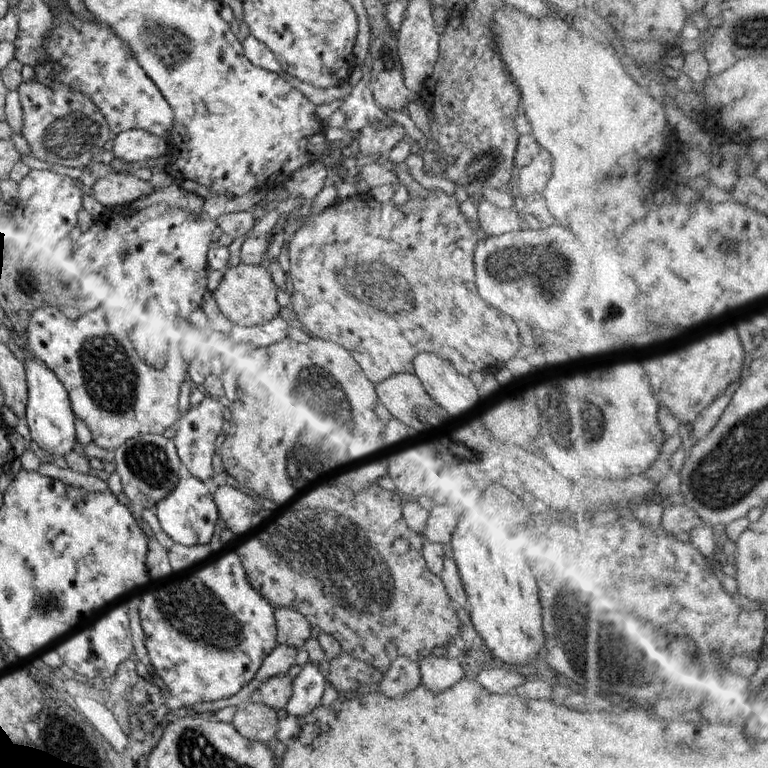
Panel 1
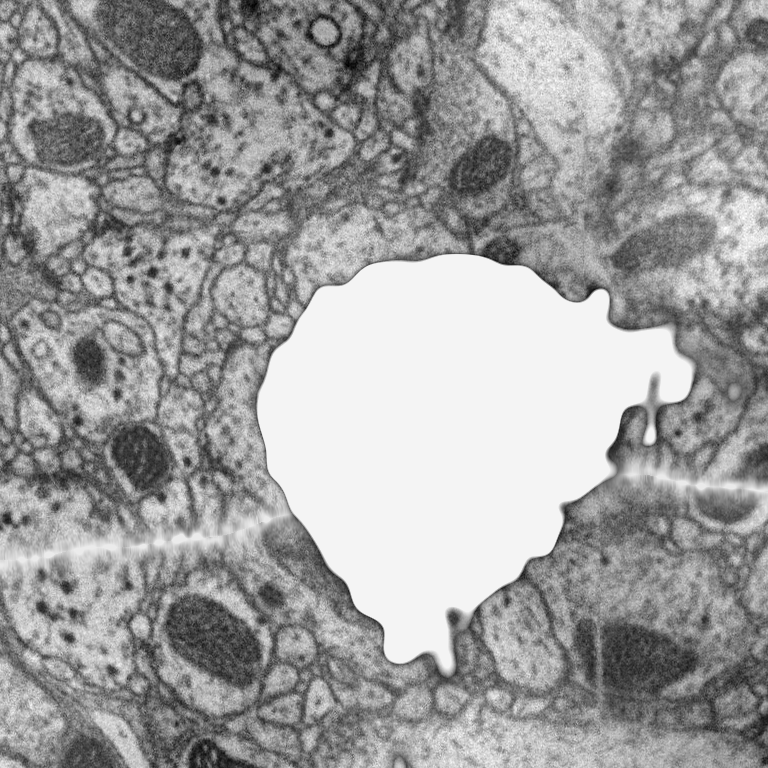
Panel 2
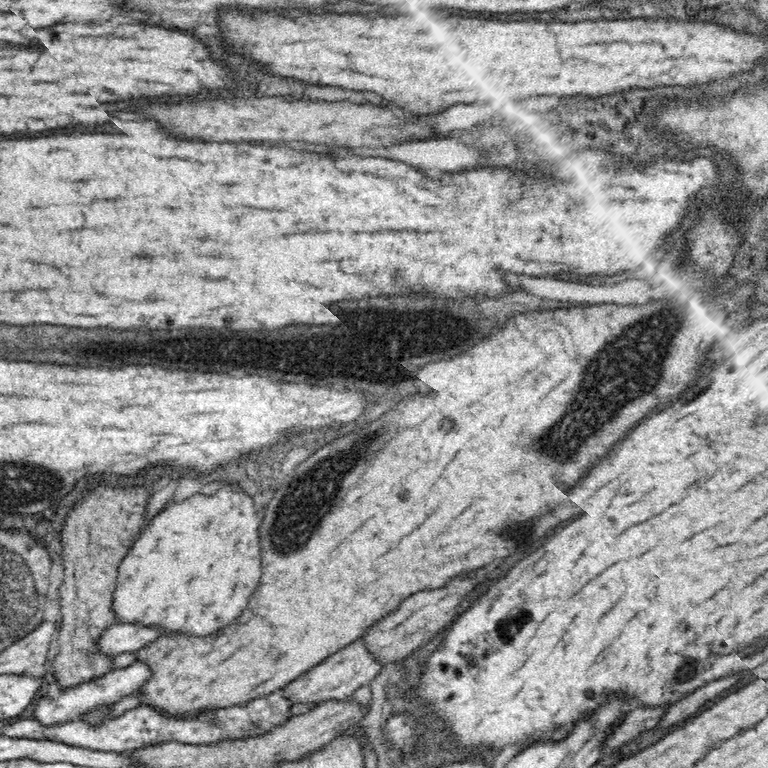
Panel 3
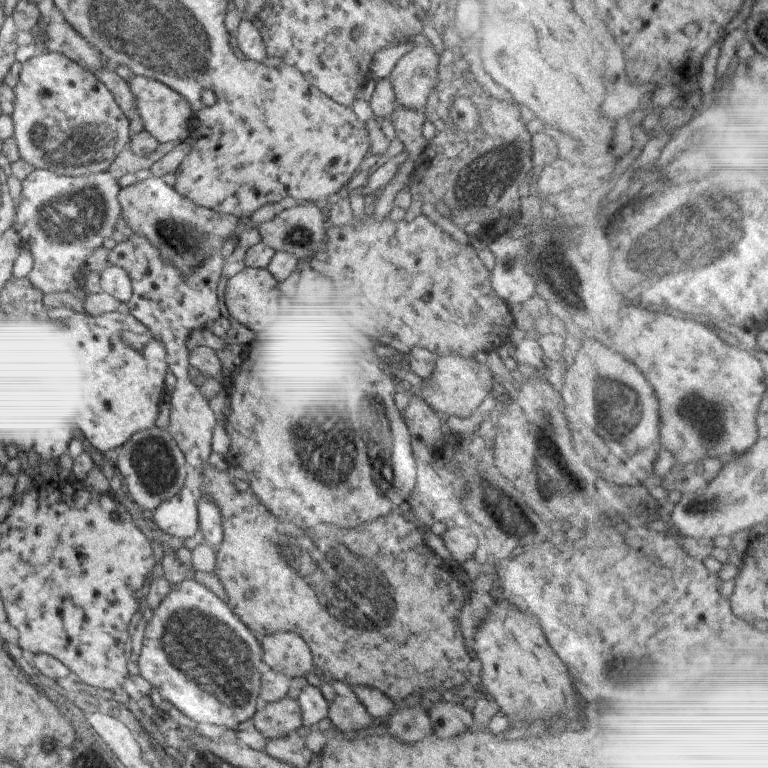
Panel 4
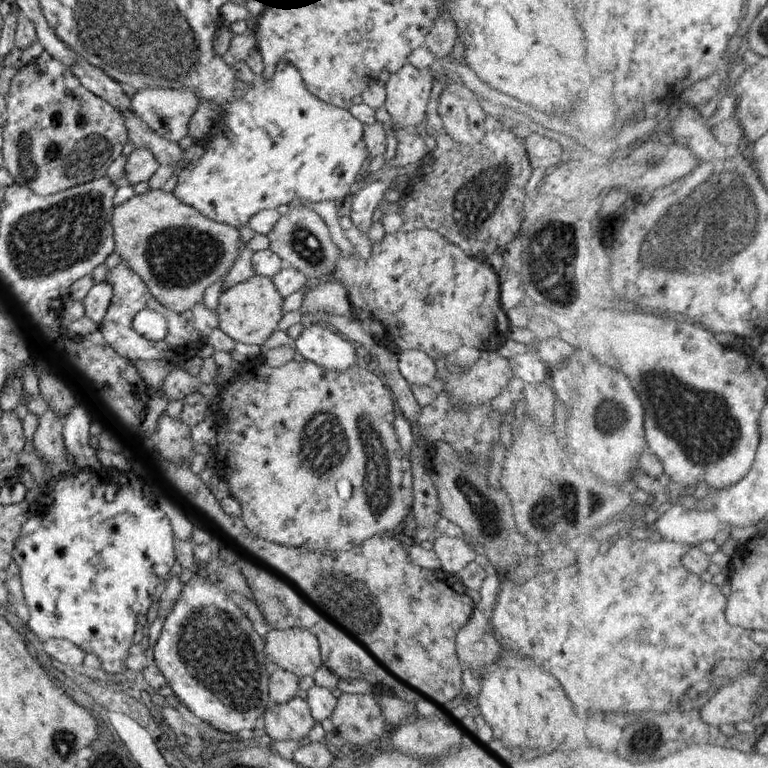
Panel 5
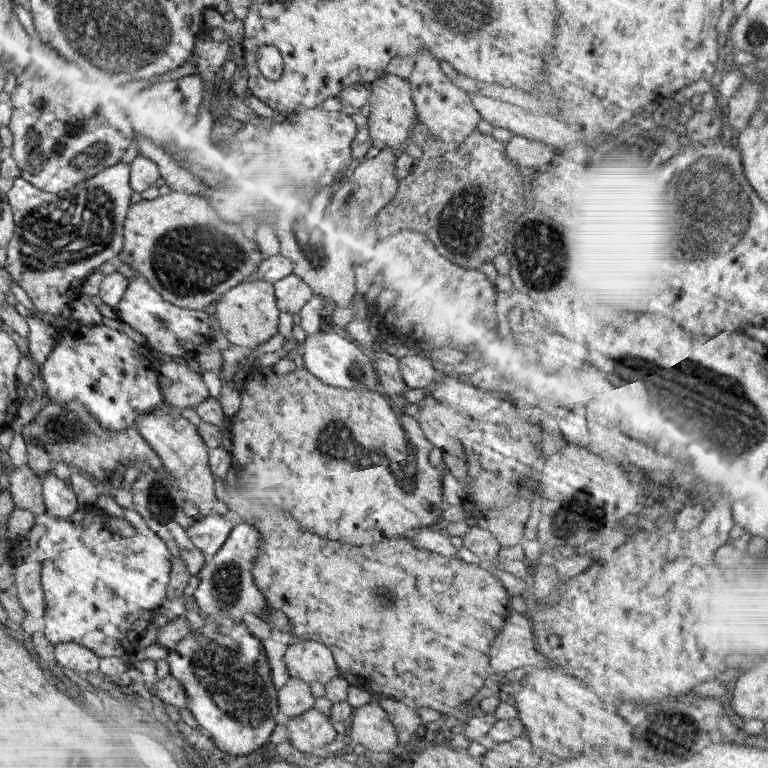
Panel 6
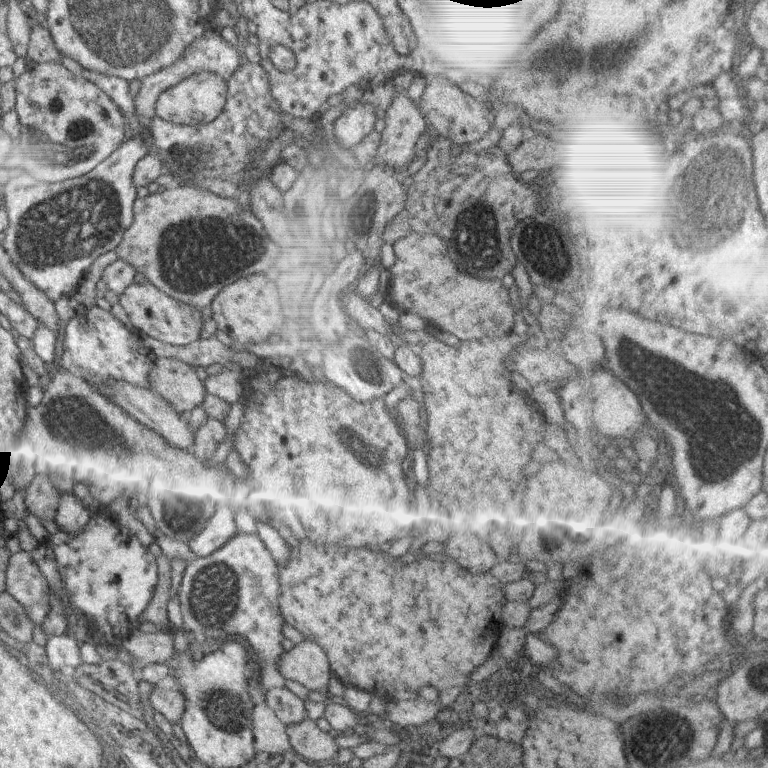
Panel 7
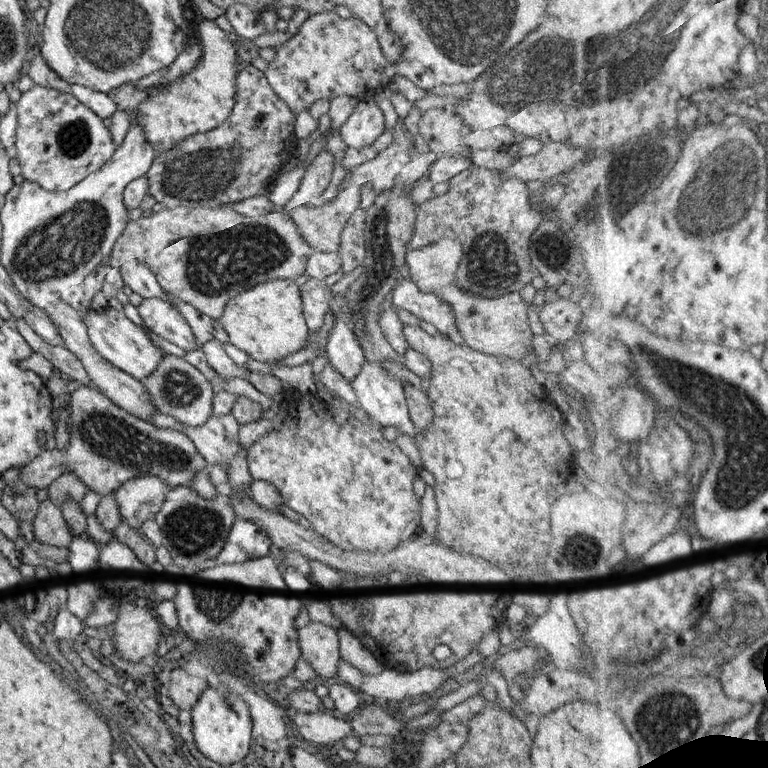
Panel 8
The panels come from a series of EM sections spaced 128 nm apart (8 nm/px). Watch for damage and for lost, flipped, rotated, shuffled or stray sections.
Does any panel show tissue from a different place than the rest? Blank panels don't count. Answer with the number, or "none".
3

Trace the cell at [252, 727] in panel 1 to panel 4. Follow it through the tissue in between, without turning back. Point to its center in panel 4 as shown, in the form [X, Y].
[290, 750]

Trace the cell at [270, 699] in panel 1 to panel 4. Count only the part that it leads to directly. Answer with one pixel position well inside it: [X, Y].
[280, 719]

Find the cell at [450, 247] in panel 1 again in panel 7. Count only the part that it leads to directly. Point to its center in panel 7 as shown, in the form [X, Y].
[423, 281]

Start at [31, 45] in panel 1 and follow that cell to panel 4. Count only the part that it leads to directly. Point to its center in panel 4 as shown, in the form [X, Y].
[59, 38]

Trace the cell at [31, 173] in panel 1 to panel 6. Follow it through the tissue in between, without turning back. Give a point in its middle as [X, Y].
[58, 239]

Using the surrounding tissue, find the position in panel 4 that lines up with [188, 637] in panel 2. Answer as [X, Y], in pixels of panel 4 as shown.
[180, 638]

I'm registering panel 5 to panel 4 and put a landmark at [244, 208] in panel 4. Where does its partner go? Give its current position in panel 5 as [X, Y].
[237, 215]

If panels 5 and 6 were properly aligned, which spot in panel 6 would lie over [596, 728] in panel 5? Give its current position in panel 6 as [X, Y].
[623, 718]

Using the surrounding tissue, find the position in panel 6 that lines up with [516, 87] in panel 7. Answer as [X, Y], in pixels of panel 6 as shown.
[504, 89]

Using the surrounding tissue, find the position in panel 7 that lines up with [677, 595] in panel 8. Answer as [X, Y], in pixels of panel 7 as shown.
[672, 622]

